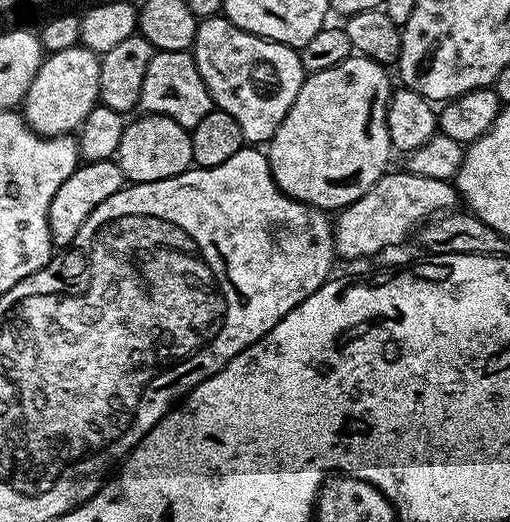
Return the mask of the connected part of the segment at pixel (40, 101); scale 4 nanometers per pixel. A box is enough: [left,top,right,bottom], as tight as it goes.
[20,46,101,137]

